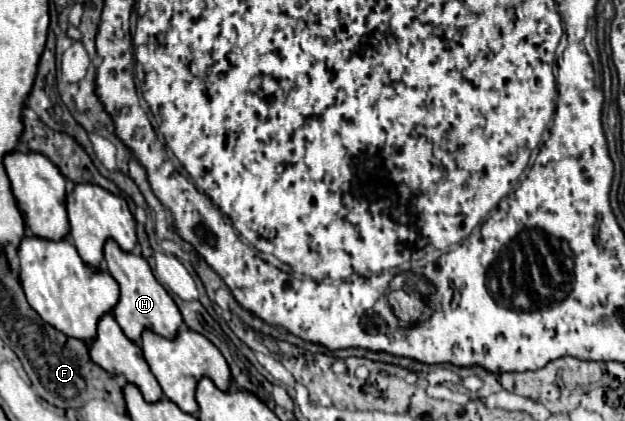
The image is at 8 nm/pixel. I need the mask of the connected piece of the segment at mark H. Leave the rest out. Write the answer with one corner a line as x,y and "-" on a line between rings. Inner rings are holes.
114,240
106,242
104,260
106,260
110,276
120,286
120,300
118,300
118,304
114,308
114,318
120,324
120,328
124,330
124,334
132,342
140,342
142,332
144,330
152,330
154,334
172,340
178,334
178,330
182,328
182,314
176,308
176,304
170,298
170,294
156,282
148,262
142,256
128,254
128,252
120,250

